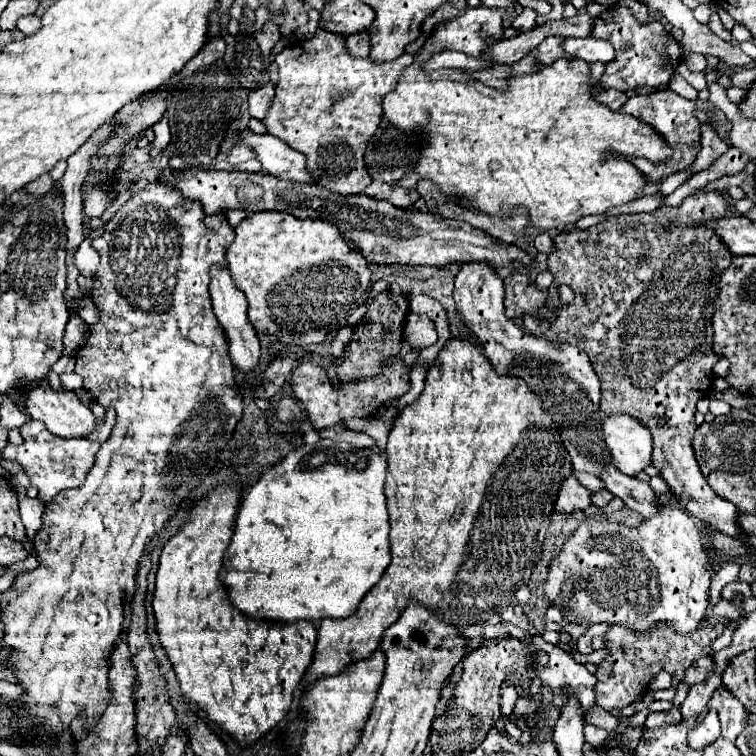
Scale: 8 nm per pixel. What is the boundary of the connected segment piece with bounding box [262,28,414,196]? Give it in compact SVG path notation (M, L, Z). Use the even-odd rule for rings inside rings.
M318 28L310 40L300 40L286 46L282 54L276 54L275 62L278 64L280 80L275 88L272 106L262 118L264 128L284 140L290 148L306 156L306 168L310 176L314 176L312 184L328 188L330 192L338 192L342 196L362 194L364 188L372 182L372 176L368 174L366 162L358 156L358 152L364 152L360 148L366 148L368 138L376 132L376 126L380 124L382 96L394 90L402 68L412 64L414 58L410 54L402 54L398 60L392 62L370 64L370 58L358 60L356 56L350 56L350 52L346 52L346 36L334 36L334 32L322 32L322 28Z

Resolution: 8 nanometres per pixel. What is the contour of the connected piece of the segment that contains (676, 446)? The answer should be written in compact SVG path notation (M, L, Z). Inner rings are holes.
M700 188L686 196L678 208L662 206L650 214L610 216L608 220L586 230L560 232L554 238L556 252L548 256L548 270L554 276L554 282L548 288L548 300L538 316L524 316L522 322L524 328L534 336L548 338L554 344L572 344L588 354L594 372L602 382L600 410L608 416L630 414L650 426L654 436L654 466L662 468L662 478L670 490L680 496L682 506L692 516L710 524L714 530L734 538L738 536L738 524L734 524L734 520L738 520L740 510L732 502L716 496L716 492L708 486L692 448L692 438L696 432L696 402L710 394L714 382L712 366L720 360L712 348L712 314L714 300L718 298L718 276L722 276L722 270L728 268L734 260L734 254L730 248L726 248L724 240L720 240L712 228L706 228L704 222L722 218L726 210L728 202L724 192ZM642 254L648 254L648 262L638 266L638 258ZM560 284L568 284L576 294L570 306L562 306L558 302L556 288ZM538 318L548 318L554 322L552 328L540 326ZM656 416L666 418L668 430L660 430L656 426Z

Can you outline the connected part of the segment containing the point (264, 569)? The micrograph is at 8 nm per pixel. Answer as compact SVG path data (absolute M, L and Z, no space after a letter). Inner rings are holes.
M318 440L316 444L308 446L302 444L300 448L290 450L278 464L268 468L260 480L246 492L240 512L236 516L236 526L228 550L224 554L224 568L220 578L228 588L230 602L244 614L254 620L276 620L276 622L294 622L294 620L322 620L322 618L346 618L356 612L364 594L382 578L384 570L390 564L390 524L388 524L388 510L386 510L386 496L384 496L384 480L386 480L386 458L382 454L372 452L370 448L358 448L344 442L334 440Z

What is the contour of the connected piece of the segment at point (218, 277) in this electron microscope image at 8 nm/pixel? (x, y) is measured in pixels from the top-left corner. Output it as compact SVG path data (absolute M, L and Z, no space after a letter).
M214 268L214 272L210 272L212 282L210 282L210 296L212 296L212 306L214 306L214 314L218 318L218 322L222 324L224 332L226 332L226 340L228 340L228 352L232 362L248 372L252 368L256 368L258 358L260 358L260 342L256 338L256 332L248 320L248 304L246 304L246 296L242 296L242 292L238 292L238 288L234 288L234 278L230 276L230 268Z

